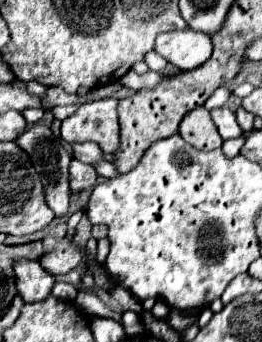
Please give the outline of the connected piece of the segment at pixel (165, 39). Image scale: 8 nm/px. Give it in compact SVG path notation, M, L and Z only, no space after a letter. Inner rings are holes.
M191 28L163 32L155 40L155 52L161 54L167 62L187 72L199 68L211 58L213 42L207 34L195 32Z

